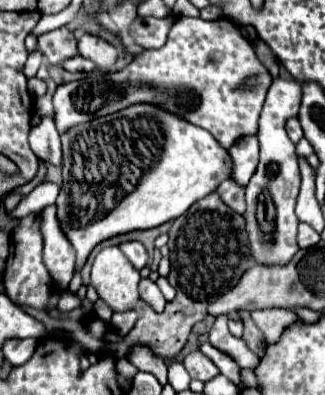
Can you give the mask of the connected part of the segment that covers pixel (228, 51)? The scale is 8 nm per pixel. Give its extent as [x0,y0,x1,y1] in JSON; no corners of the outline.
[54,18,272,150]

